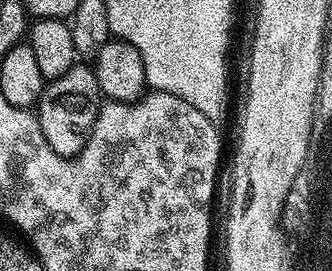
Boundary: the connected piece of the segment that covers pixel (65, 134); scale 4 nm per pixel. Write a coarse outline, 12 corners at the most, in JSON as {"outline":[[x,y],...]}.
{"outline":[[95,70],[45,86],[34,114],[50,149],[79,155],[101,106]]}

